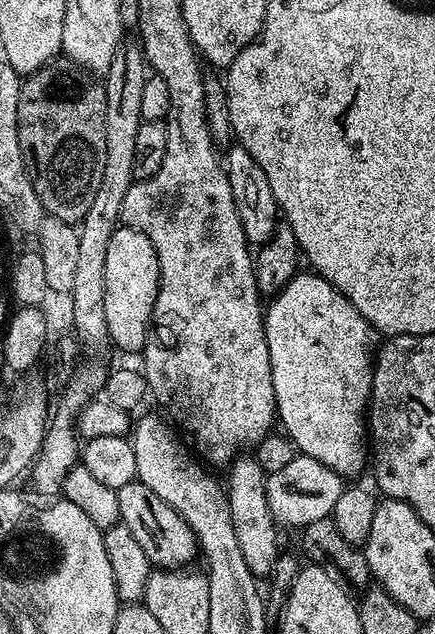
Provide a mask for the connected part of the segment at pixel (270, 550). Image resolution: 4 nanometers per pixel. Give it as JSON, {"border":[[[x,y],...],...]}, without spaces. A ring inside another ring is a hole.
{"border":[[[242,457],[230,462],[231,478],[225,481],[229,511],[232,512],[233,527],[236,528],[237,542],[241,547],[241,554],[245,557],[245,563],[254,574],[267,575],[270,574],[281,552],[280,530],[269,511],[265,470],[261,468],[258,460],[251,458],[250,461],[249,458]]]}

